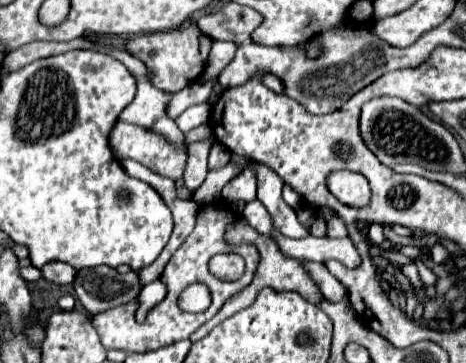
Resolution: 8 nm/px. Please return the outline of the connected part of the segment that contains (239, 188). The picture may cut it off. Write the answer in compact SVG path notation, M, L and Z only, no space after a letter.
M246 169L244 173L248 173L248 179L240 175L222 189L222 197L226 201L234 203L234 201L254 201L256 199L256 177L250 169Z

